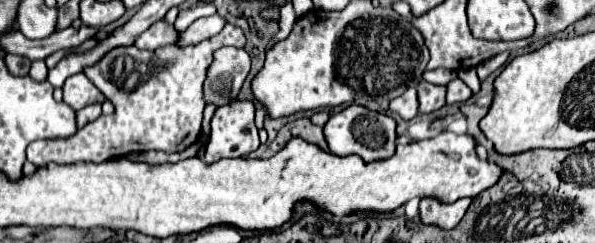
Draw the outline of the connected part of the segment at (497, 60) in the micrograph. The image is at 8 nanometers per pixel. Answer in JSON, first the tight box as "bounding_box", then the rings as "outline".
{"bounding_box":[475,51,510,81],"outline":[[[505,51],[488,59],[484,63],[476,66],[475,69],[479,79],[481,81],[484,81],[494,71],[503,66],[506,63],[509,55],[510,55],[509,51]]]}

